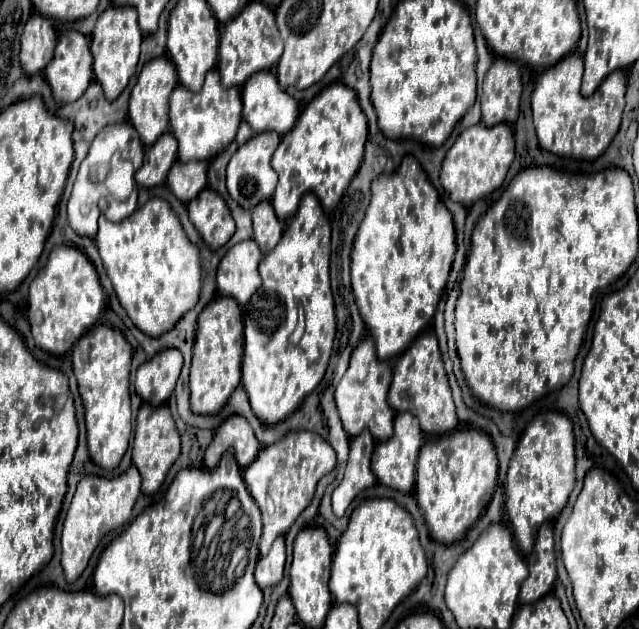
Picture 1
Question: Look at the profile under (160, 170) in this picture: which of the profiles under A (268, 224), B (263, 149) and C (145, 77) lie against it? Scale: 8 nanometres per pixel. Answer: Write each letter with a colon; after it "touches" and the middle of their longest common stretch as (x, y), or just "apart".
A: apart
B: apart
C: touches (156, 139)

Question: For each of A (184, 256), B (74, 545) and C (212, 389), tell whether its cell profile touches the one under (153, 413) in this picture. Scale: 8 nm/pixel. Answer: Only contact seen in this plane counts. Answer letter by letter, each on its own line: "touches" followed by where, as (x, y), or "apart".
A: apart
B: touches (140, 476)
C: apart

